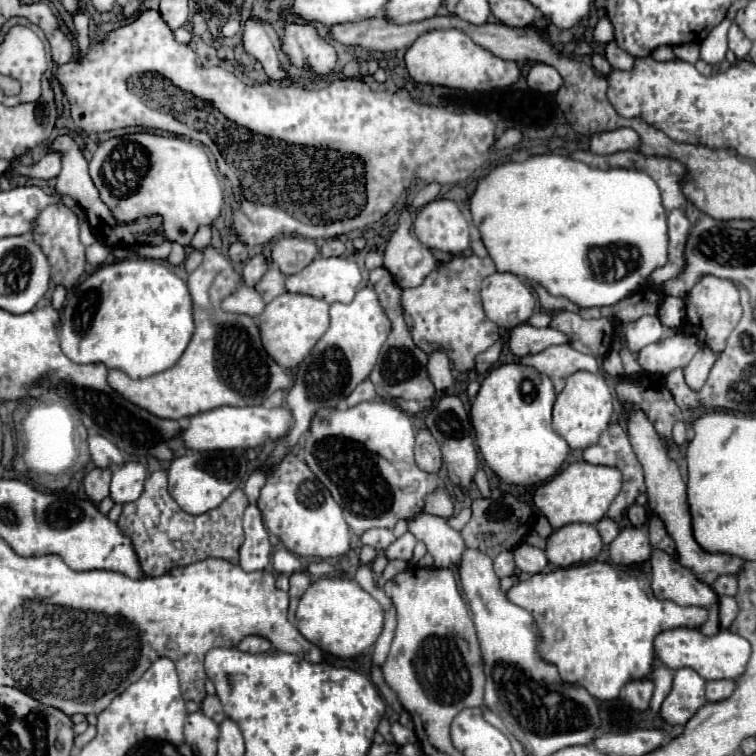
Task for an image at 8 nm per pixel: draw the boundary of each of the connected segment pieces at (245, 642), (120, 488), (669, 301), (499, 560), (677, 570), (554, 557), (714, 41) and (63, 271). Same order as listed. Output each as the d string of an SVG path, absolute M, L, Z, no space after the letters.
M247 636L247 638L243 638L243 640L239 642L239 646L237 646L237 648L239 648L239 650L243 650L243 652L251 652L251 654L273 650L271 642L269 642L267 638L261 638L261 636Z
M127 462L111 478L111 498L115 504L127 504L141 496L147 472L139 462Z
M665 296L659 306L659 320L663 326L681 332L681 326L685 322L685 302L677 296Z
M509 550L501 552L501 554L493 560L493 568L495 568L495 574L497 574L499 578L511 576L511 574L513 574L513 568L515 568L515 562L513 562L513 552L509 552Z
M653 550L653 554L651 554L651 588L653 588L655 598L659 598L659 600L671 600L679 606L705 608L709 612L709 618L703 626L699 626L699 630L705 636L713 636L719 632L719 598L713 592L713 588L709 584L697 580L691 570L685 570L685 566L671 560L671 556L665 554L663 550Z
M573 522L555 530L547 538L547 560L559 568L573 564L591 562L599 556L603 548L601 536L593 524Z
M725 18L719 26L715 26L709 36L701 42L701 60L707 64L717 64L725 60L727 54L727 30L731 26L731 20Z
M61 202L49 204L37 218L33 228L35 242L45 250L49 264L51 264L51 280L53 284L63 284L65 288L71 288L79 276L85 270L85 246L79 240L79 224L77 216Z

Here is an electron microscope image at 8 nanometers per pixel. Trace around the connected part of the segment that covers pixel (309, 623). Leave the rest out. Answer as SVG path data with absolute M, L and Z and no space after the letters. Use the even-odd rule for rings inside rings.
M319 578L301 596L297 608L297 630L317 648L337 658L355 658L375 644L383 630L383 608L349 578Z

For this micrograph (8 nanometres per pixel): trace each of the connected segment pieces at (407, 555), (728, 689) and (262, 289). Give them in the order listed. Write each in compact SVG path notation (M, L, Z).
M405 532L401 538L397 538L387 550L385 550L385 556L387 556L387 560L411 560L411 556L413 556L413 548L415 548L415 544L417 544L417 540L413 538L413 534L411 532Z
M711 680L707 682L707 700L709 702L725 700L733 692L733 688L735 688L733 680Z
M271 266L267 274L257 282L255 290L263 296L265 302L271 302L273 296L281 296L285 292L285 276L281 270L277 270L277 266Z

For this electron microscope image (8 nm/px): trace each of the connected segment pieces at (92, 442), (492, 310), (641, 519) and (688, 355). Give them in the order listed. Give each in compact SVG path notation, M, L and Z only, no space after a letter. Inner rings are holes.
M91 436L89 438L89 452L91 452L95 466L99 466L99 468L121 466L125 462L121 450L103 436Z
M491 274L481 290L485 316L503 330L525 324L535 308L533 292L515 274Z
M631 506L627 514L631 526L643 526L647 522L647 508L645 506Z
M675 334L667 340L645 346L637 354L637 362L651 374L667 376L675 368L685 368L699 350L699 340L691 334Z

